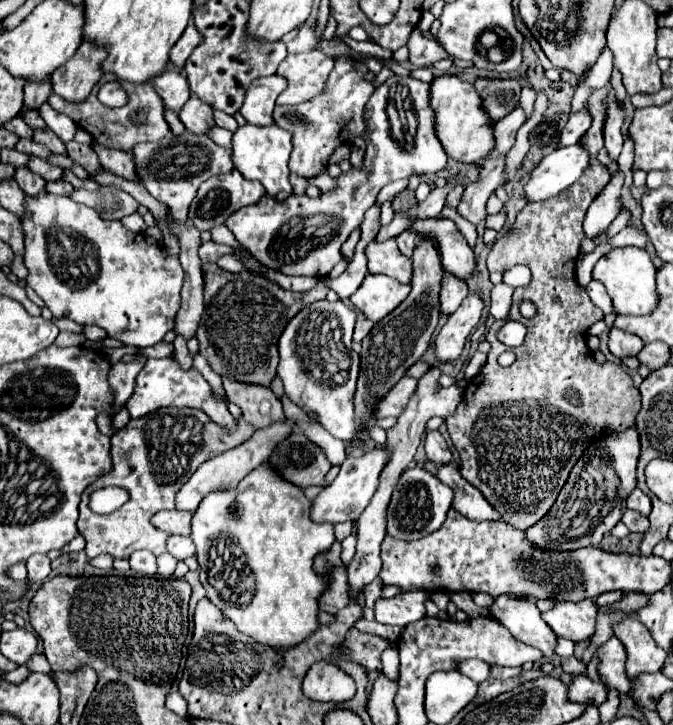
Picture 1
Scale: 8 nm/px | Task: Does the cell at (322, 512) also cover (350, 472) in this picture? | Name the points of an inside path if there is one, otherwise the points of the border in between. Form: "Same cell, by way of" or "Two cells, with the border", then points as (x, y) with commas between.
Same cell, by way of (338, 490)

